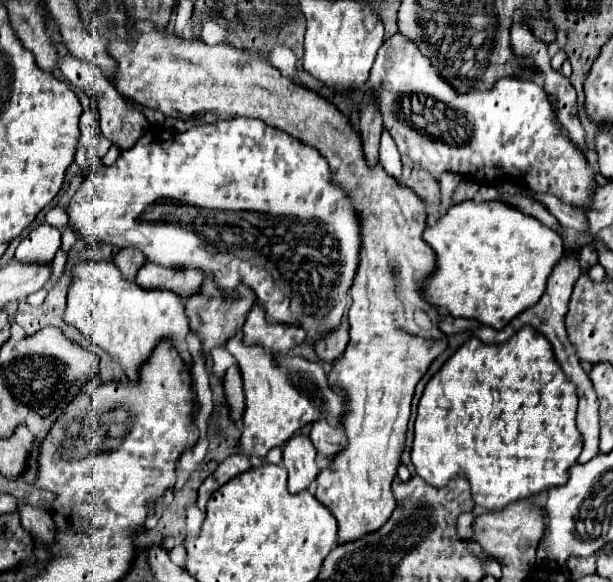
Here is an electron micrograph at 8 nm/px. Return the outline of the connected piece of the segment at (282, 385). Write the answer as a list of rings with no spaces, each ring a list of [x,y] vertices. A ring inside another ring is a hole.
[[[237,331],[237,335],[233,335],[225,343],[225,347],[237,359],[243,377],[245,391],[245,413],[241,433],[243,453],[265,459],[269,449],[281,447],[289,437],[293,437],[301,427],[309,423],[327,419],[327,423],[339,425],[339,415],[343,415],[343,393],[331,387],[319,363],[311,363],[303,357],[289,357],[287,353],[263,351],[263,347],[259,345],[247,347],[243,343],[241,331]]]

